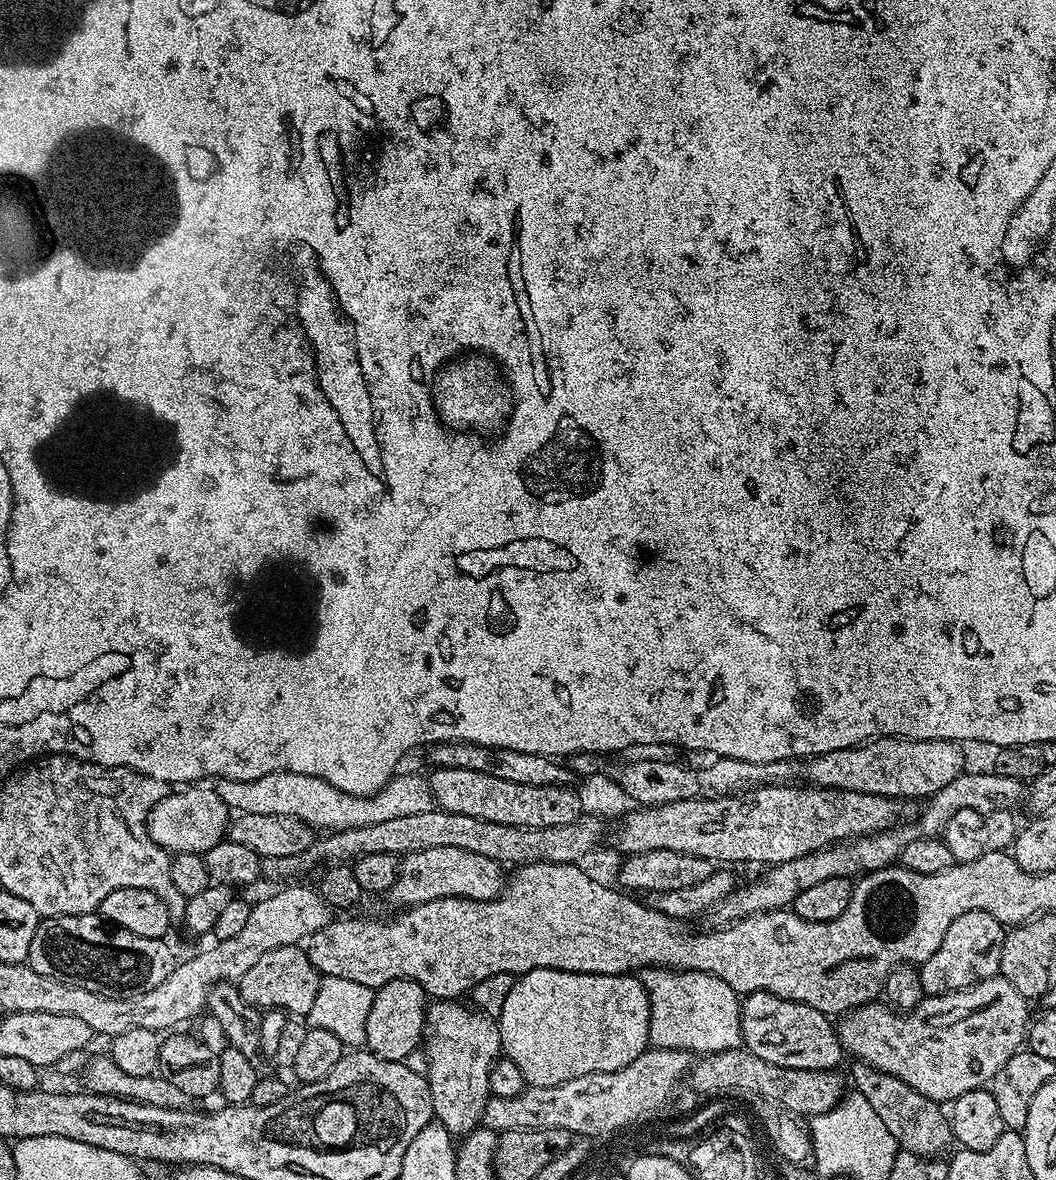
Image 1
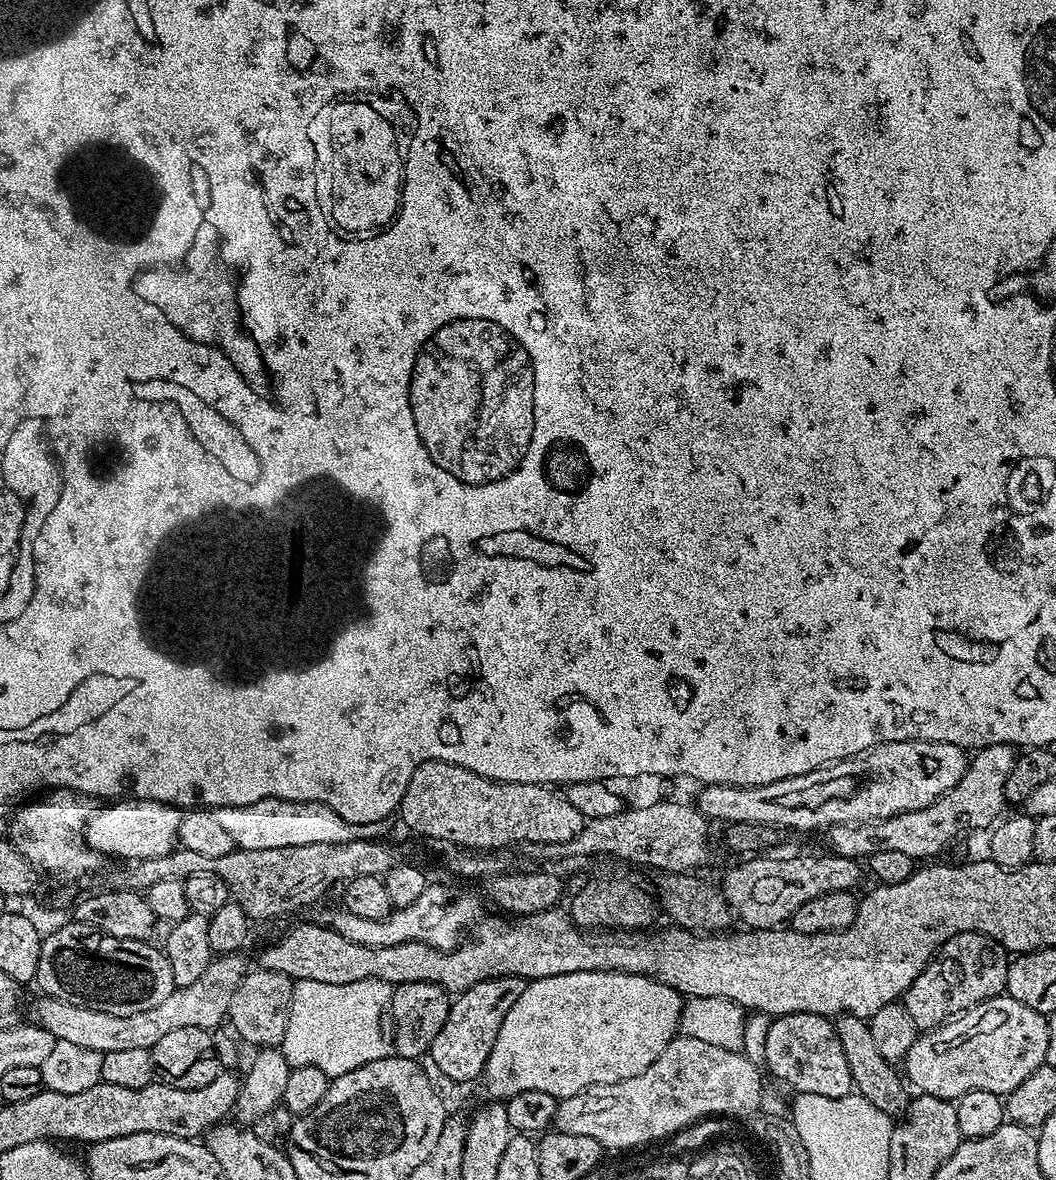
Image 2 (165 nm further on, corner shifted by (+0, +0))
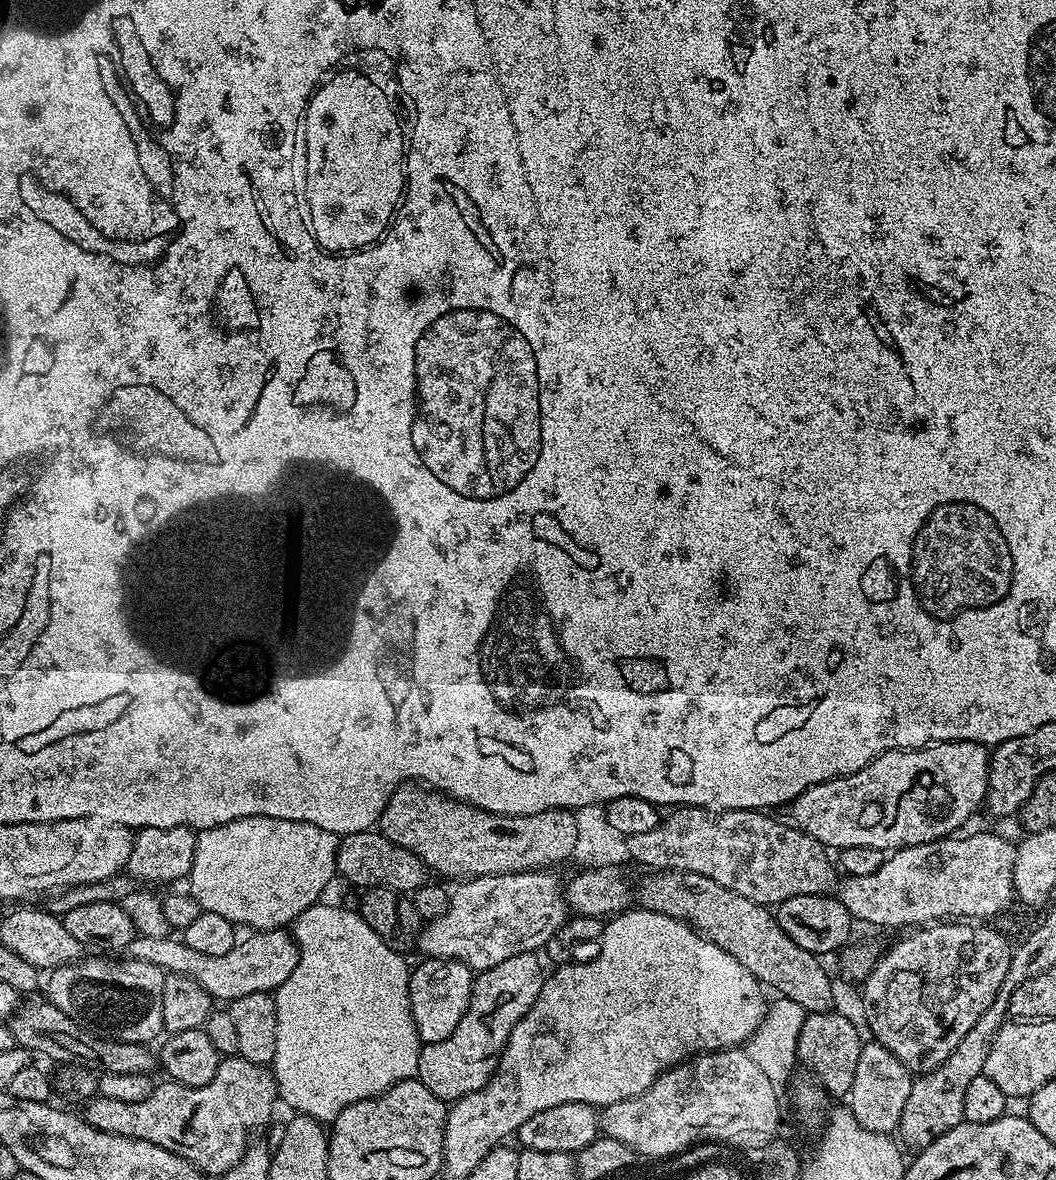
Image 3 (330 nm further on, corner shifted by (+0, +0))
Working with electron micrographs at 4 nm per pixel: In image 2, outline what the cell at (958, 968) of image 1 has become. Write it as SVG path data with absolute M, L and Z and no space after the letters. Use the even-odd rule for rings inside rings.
M960 932L941 946L927 966L914 978L902 997L904 1009L914 1018L917 1029L937 1028L970 1010L983 1000L1001 995L1006 986L1010 953L994 938L981 932Z

